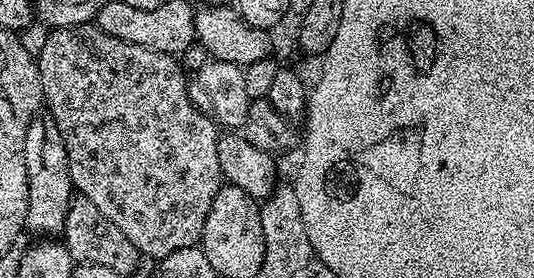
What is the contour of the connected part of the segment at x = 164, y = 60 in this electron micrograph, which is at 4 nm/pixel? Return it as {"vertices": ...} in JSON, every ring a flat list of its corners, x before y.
{"vertices":[[97,23,81,24,75,28,55,28,45,33,46,41,42,49,36,52,38,69,40,70,40,82,42,83,42,98,45,107,50,107,49,119,62,131,62,141,68,154,68,170,70,181,74,183,77,195,88,198,88,202,96,205,96,210,108,218,108,222,120,226,124,230,124,238,136,246,136,250,143,257,156,256,163,258,176,250,197,245,202,239,204,222,208,218,208,210,212,210,212,202,216,198,219,188,223,187,222,171,220,170,220,158,218,157,218,137,220,128,217,123,205,111,194,105,190,97,190,88,186,85,187,73,183,65,178,64,173,55,168,52,157,52,151,48,145,48,132,42,124,42,120,38,112,38,98,29]]}

